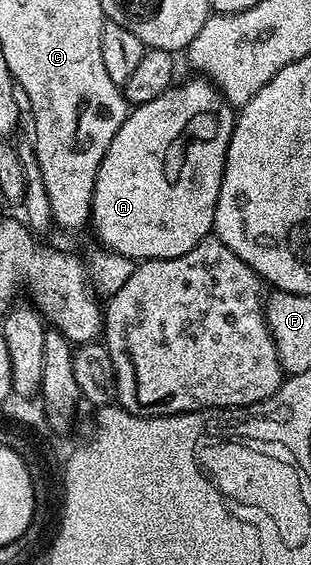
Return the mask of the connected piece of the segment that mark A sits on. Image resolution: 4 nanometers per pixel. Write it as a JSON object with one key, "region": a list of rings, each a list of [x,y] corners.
{"region":[[[193,76],[190,82],[170,86],[163,96],[155,96],[155,100],[147,100],[147,104],[134,106],[129,115],[123,120],[119,132],[115,132],[115,140],[111,140],[111,148],[103,156],[99,164],[99,172],[95,176],[95,192],[93,193],[93,212],[91,215],[92,229],[97,229],[101,237],[100,245],[104,249],[112,250],[114,254],[122,254],[134,260],[148,260],[151,258],[174,258],[191,252],[203,239],[210,237],[215,220],[215,208],[219,200],[219,188],[225,171],[225,157],[227,144],[231,140],[231,132],[235,121],[234,107],[230,106],[221,91],[204,76]]]}

